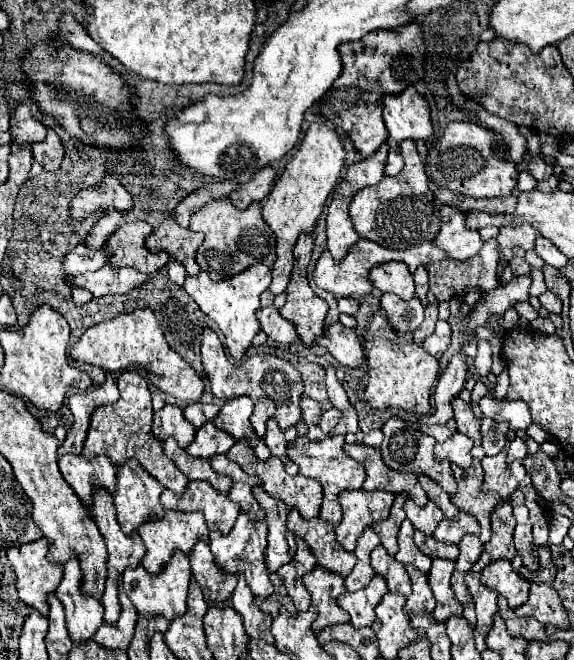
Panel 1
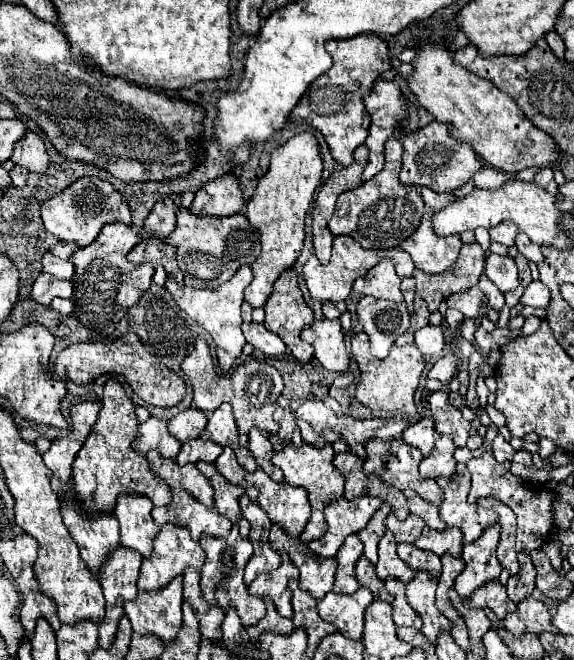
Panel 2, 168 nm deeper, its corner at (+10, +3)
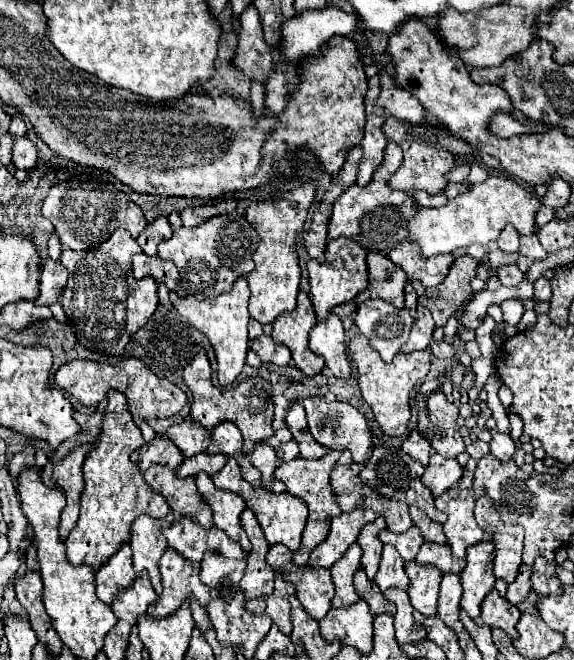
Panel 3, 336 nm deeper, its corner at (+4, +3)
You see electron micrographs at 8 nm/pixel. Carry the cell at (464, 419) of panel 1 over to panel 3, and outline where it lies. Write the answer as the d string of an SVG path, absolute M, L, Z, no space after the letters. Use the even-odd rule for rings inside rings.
M438 390L428 396L426 410L430 418L430 428L424 430L424 438L430 442L434 452L444 458L454 458L466 450L464 438L458 432L458 408L446 400L446 396Z

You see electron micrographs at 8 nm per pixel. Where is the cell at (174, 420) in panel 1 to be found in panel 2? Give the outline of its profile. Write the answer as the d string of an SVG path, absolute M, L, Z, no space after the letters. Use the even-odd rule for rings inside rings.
M150 416L146 422L140 424L136 440L134 440L134 448L140 454L146 454L148 450L156 448L166 458L176 458L176 454L180 452L180 446L182 444L174 436L170 436L166 420L156 416Z

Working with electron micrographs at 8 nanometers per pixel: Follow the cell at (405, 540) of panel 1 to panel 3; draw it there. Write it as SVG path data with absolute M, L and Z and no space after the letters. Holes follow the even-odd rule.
M388 544L382 550L382 562L380 562L374 582L378 584L382 592L386 592L388 588L408 590L408 576L404 572L404 560L400 560L400 556L396 556L396 550L388 548Z

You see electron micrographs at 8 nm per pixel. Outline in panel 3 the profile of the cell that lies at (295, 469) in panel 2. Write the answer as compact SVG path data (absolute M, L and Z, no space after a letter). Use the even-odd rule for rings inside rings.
M330 450L326 456L322 456L318 460L300 460L300 458L294 458L292 462L282 462L274 470L274 478L282 480L286 484L286 492L290 492L292 496L302 498L306 502L306 506L308 506L308 520L306 520L306 528L302 532L302 546L300 546L298 552L294 552L294 558L292 558L292 562L296 566L304 566L308 562L310 550L316 548L320 542L326 540L328 528L330 528L330 520L340 514L340 506L336 504L336 498L332 496L332 488L328 484L330 472L336 466L340 454L342 454L340 450Z

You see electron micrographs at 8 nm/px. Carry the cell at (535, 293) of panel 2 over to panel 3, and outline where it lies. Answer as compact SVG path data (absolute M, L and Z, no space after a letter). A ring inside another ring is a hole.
M540 276L536 282L534 282L534 288L536 288L536 292L534 292L534 300L550 300L550 280L546 280L544 276Z

